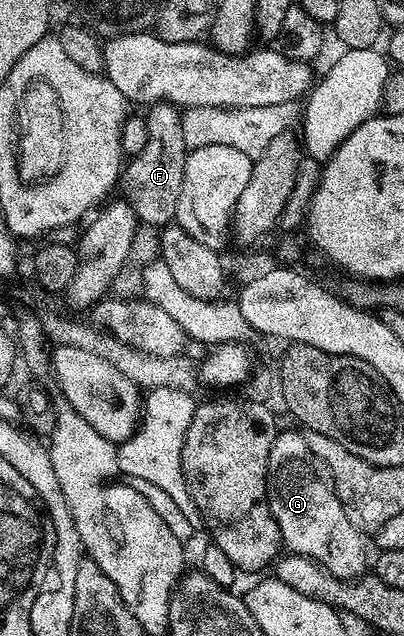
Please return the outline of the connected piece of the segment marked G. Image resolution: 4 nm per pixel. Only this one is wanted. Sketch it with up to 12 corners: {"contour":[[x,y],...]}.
{"contour":[[304,434],[270,448],[268,507],[291,553],[369,569],[330,468]]}

